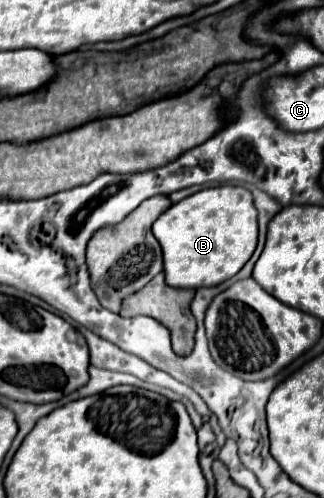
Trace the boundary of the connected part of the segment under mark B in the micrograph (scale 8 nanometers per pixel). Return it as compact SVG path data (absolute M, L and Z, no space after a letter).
M242 185L202 189L168 207L152 225L164 253L164 273L170 287L214 287L234 277L252 257L258 241L252 193Z

